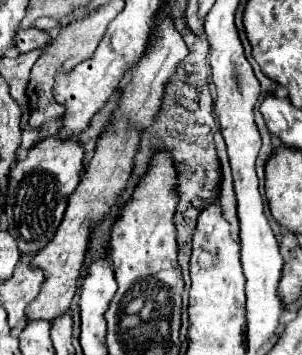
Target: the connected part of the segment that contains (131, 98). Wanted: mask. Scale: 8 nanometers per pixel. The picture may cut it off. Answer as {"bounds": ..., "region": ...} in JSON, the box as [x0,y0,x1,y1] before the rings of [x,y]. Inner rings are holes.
{"bounds":[26,18,188,324],"region":[[[160,18],[158,26],[154,28],[154,36],[146,54],[126,74],[126,82],[122,84],[120,108],[116,110],[116,120],[112,128],[108,128],[100,136],[96,154],[88,164],[86,174],[82,176],[78,188],[68,198],[68,208],[56,236],[30,262],[32,268],[44,272],[44,282],[36,300],[26,308],[26,320],[48,320],[52,324],[58,316],[62,316],[70,308],[72,296],[76,292],[76,280],[84,264],[90,230],[94,228],[96,222],[104,220],[110,206],[122,194],[126,180],[132,172],[132,160],[140,142],[138,128],[148,128],[154,122],[154,114],[160,110],[160,102],[164,96],[164,86],[174,74],[176,64],[186,56],[188,56],[188,48],[182,36],[178,34],[178,30],[174,28],[172,20]]]}

